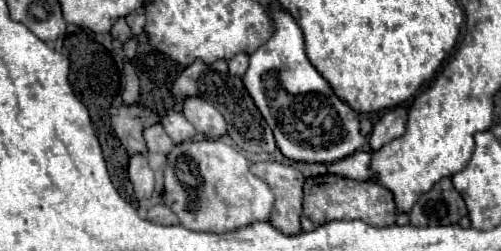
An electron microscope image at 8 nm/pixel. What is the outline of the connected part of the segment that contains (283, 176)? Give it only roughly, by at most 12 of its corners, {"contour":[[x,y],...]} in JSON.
{"contour":[[261,161],[251,171],[275,193],[271,225],[301,231],[303,181],[291,165]]}

